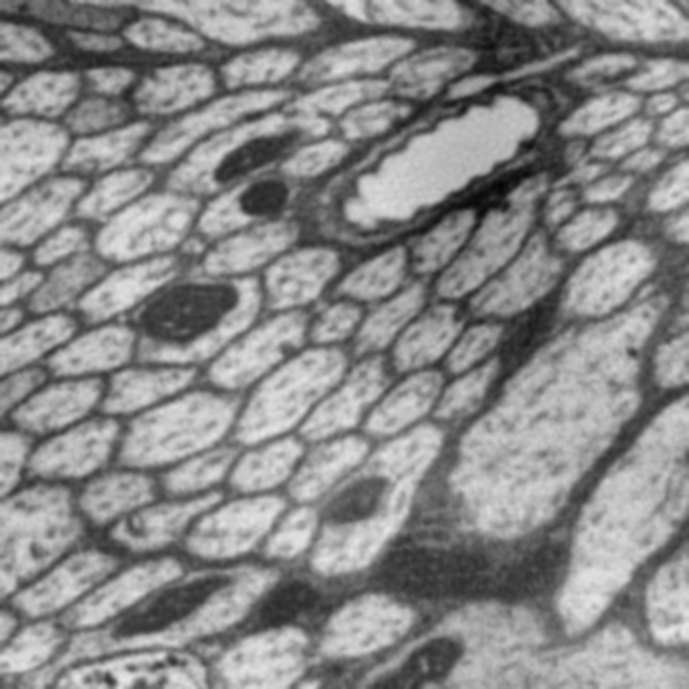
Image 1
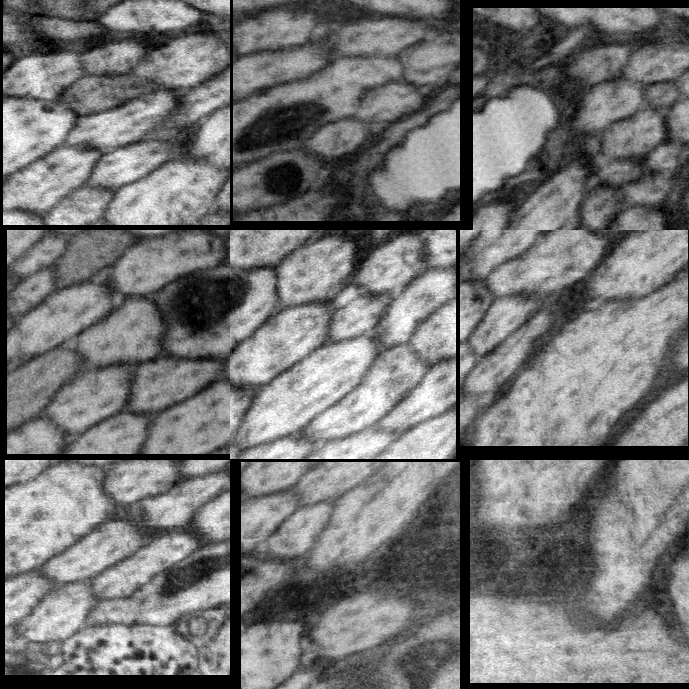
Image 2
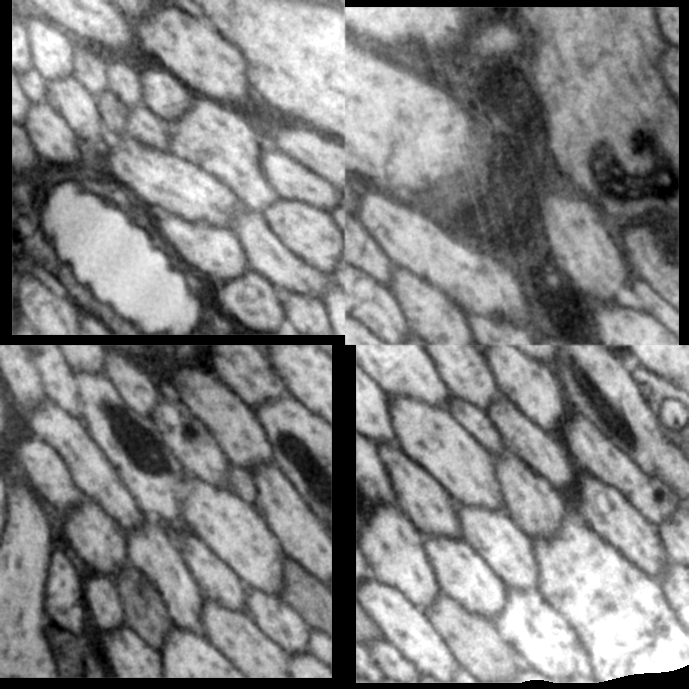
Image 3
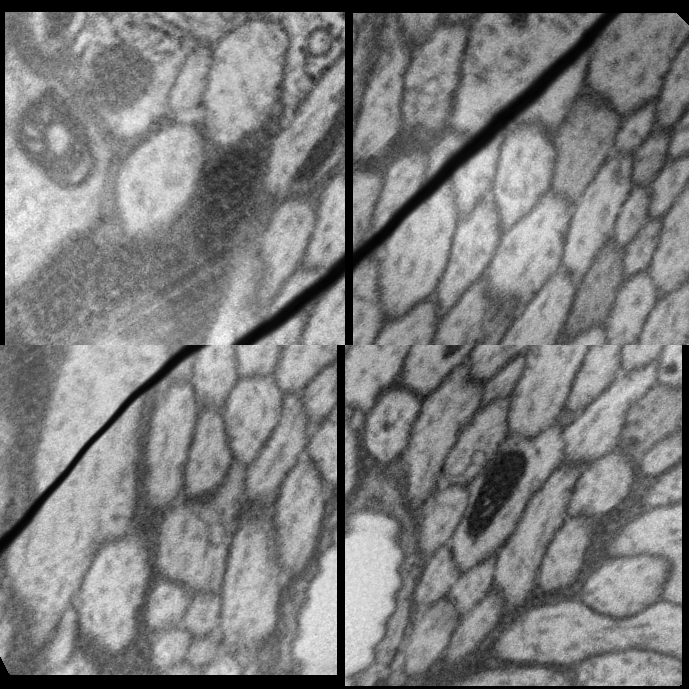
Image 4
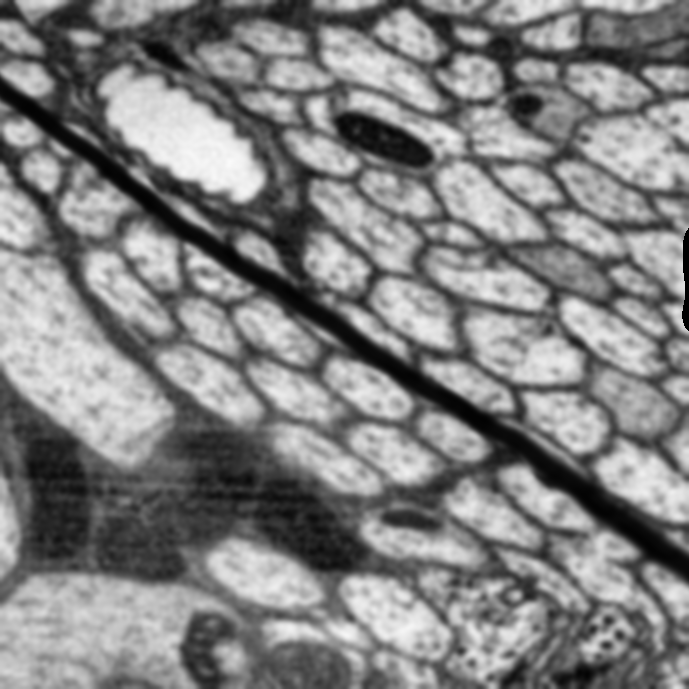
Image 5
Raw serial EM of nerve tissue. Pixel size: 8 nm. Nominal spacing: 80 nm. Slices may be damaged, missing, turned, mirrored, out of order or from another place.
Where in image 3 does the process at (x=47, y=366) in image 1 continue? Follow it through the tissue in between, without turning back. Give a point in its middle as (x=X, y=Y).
(x=394, y=546)

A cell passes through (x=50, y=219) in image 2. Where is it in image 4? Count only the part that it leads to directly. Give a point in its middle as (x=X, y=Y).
(x=636, y=295)

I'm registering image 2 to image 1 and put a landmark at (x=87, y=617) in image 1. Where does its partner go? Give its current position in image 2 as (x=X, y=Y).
(x=98, y=591)

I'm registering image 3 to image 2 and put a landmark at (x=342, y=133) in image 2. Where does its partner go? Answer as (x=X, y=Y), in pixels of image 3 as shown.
(x=135, y=394)

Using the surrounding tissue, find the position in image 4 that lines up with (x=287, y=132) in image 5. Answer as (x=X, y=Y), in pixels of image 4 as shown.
(x=427, y=564)

